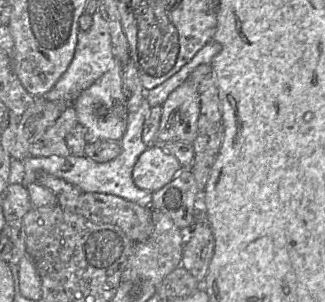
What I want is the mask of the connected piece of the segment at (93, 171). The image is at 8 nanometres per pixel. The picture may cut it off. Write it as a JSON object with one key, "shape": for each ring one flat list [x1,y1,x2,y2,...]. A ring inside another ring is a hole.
{"shape":[[144,97,138,110,129,112,126,131,120,140,121,153,113,160,104,163,95,162,86,156,78,157,72,154,48,157,27,156,21,160,24,166,24,177,20,184,27,187,29,184,37,182,38,172,46,172,65,180,84,192,111,194,132,201,142,207,150,207,153,192,138,188,132,179,134,165,140,154,148,148,142,140,142,131,150,109,151,107]]}

